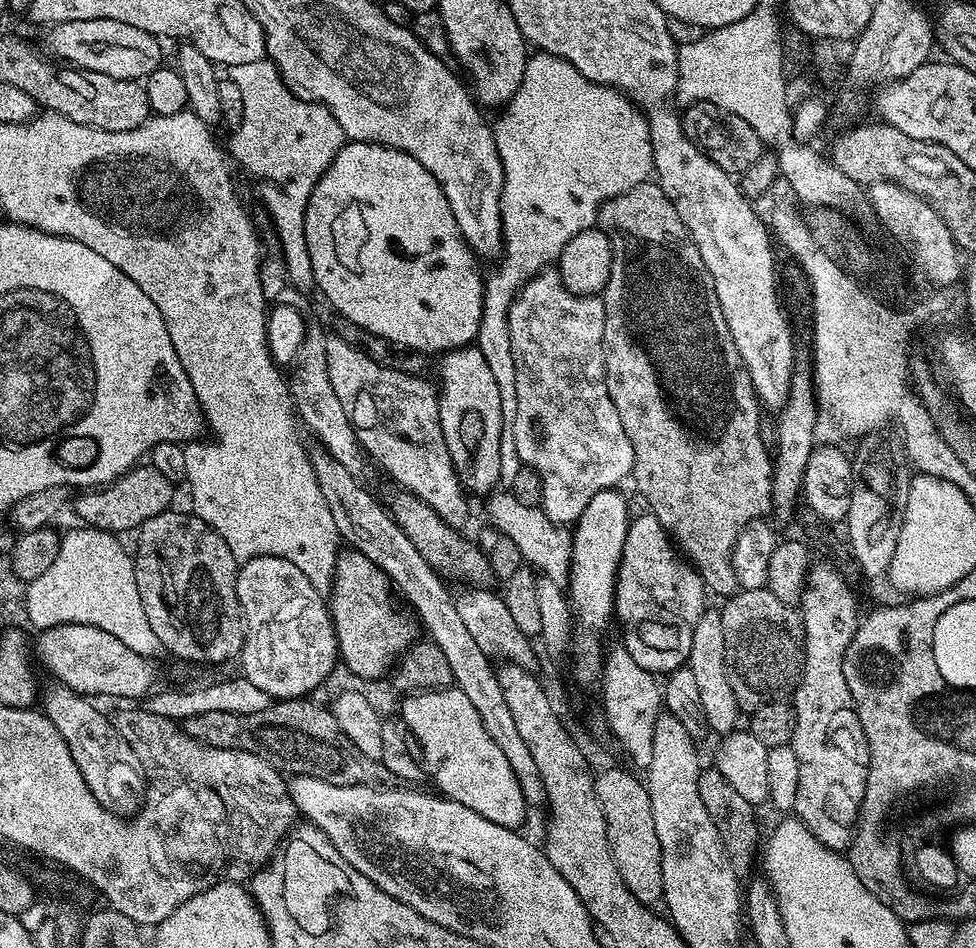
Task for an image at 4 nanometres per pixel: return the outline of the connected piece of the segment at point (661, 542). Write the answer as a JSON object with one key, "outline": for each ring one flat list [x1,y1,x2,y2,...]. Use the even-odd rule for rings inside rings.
{"outline":[[651,514,643,515,637,520,635,517,628,526,622,558,616,571,614,616,617,621,620,619,620,628,624,631,622,644,630,650,630,658,634,658,634,662,638,662,638,666,642,666,647,672,667,674,676,668,685,667,690,654,690,638,694,638,694,626,698,626,698,618,702,618,706,611,706,589,696,569,678,551,658,518]]}

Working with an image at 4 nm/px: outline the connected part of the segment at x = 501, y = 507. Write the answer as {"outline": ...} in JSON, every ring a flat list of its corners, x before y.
{"outline":[[495,489,487,495,484,502,484,508,492,508,492,513,487,516,490,524,494,524,494,529,499,535,510,538,516,547,520,550,523,561,530,565,533,569,539,571,543,576,550,578,552,582,557,582,560,587,565,587,571,579,571,565,572,565,572,541,573,535,571,531,564,526,555,526,550,521,547,514,545,514,543,507,525,506,522,502,518,502,511,494,511,491,503,489]]}

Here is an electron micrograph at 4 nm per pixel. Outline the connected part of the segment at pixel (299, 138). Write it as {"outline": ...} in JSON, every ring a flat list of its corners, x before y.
{"outline":[[271,59,228,68,227,79,233,80,242,94,242,122,232,136,232,156,253,176,261,180,260,196,276,223,282,255,288,266,291,287,312,288,310,250,306,250,304,215,310,194,322,174,334,162,346,143,346,133,336,128,336,120,324,108,296,104,284,92,280,72]]}

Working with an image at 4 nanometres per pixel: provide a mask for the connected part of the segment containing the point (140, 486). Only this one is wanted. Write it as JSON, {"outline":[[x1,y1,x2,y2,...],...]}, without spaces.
{"outline":[[144,462,110,484,81,491,80,497,71,501,70,508,76,511,81,525,113,534,131,533,150,518,169,511,173,507,172,492,174,485,160,471,154,470,151,463]]}

